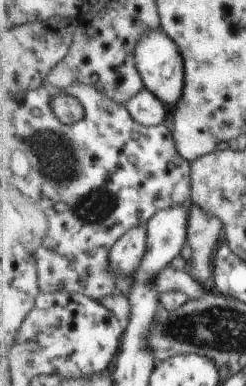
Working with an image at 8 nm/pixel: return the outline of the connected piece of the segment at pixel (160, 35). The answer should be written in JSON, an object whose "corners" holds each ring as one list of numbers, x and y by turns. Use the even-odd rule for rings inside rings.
{"corners":[[149,30,147,38,139,42,137,53,139,70,142,71,146,80,147,89,154,91,159,98,163,99,170,109,175,108,183,100,186,93,186,58,183,56,179,43,163,30]]}

